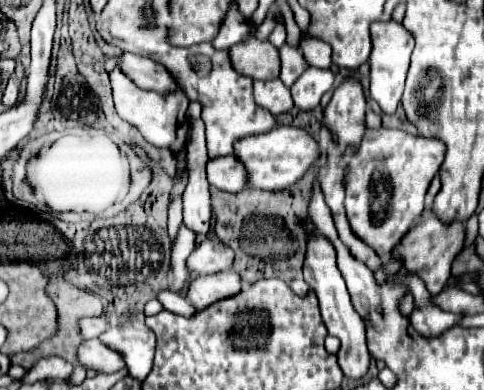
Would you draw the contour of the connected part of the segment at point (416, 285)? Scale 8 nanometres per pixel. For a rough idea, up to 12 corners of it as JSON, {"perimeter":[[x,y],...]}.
{"perimeter":[[394,274],[410,286],[412,326],[424,336],[454,328],[462,314],[440,310],[418,276]]}

